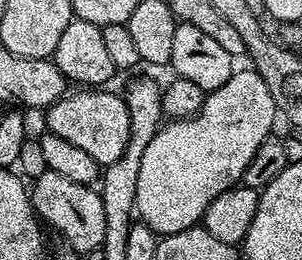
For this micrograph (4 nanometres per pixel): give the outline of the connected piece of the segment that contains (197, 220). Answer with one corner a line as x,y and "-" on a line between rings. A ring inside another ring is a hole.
252,67
234,71
223,86
208,93
196,115
185,119
170,119
151,138
151,146
143,150
143,163
139,166
139,190
137,191
136,215
140,223
156,232
158,237
170,236
179,230
198,227
202,223
207,206
219,194
234,187
244,177
247,162
251,162
255,150
264,140
270,139
273,123
279,120
277,103
271,98
271,90

